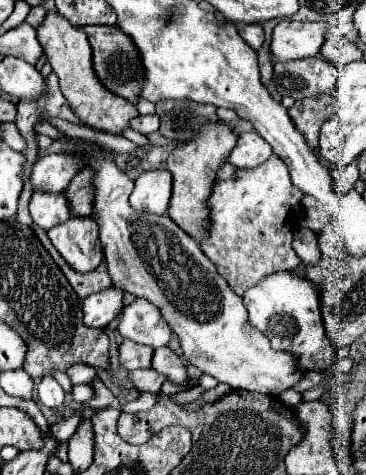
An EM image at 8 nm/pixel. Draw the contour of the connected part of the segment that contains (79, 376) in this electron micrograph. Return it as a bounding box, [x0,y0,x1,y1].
[67,365,97,387]

